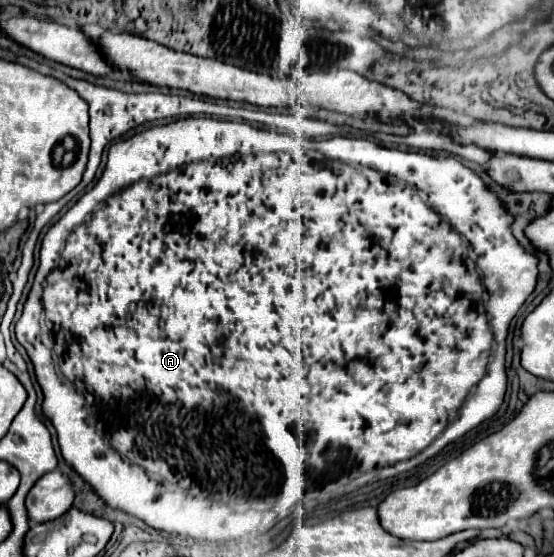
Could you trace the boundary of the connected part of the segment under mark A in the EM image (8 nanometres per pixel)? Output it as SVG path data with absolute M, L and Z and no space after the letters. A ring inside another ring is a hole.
M188 117L188 119L178 119L178 121L174 121L174 123L168 123L168 125L160 125L160 127L152 127L152 129L148 129L148 131L144 131L144 133L138 133L138 135L134 135L134 137L130 137L130 139L124 139L124 141L116 141L116 143L114 143L114 145L110 145L110 149L108 149L108 163L106 163L106 169L104 169L104 173L102 173L102 177L100 177L100 179L98 179L98 183L96 183L96 185L94 185L94 187L92 187L92 189L90 189L90 191L88 191L88 193L86 193L86 195L82 195L82 197L80 197L80 199L78 199L78 203L76 203L76 205L74 205L74 207L70 207L70 209L68 209L68 211L66 211L66 213L64 213L64 215L62 215L62 219L60 219L60 221L58 221L58 223L54 223L54 225L52 225L52 227L50 227L50 229L48 229L48 233L46 233L46 235L44 235L44 239L42 239L42 249L40 249L40 265L39 265L39 267L38 267L38 270L37 270L37 273L36 273L36 275L35 275L35 278L34 278L34 283L33 283L33 285L32 285L32 289L31 289L31 290L30 290L30 292L29 292L29 294L28 294L28 297L27 297L27 299L26 299L26 303L24 303L24 313L22 313L22 317L20 317L20 321L18 321L18 323L16 323L16 339L18 339L18 343L20 343L20 345L22 345L22 347L24 347L24 349L26 349L26 353L28 353L28 357L30 357L30 361L32 361L32 365L34 365L34 373L36 373L36 379L38 379L38 383L40 383L40 387L42 387L42 393L44 393L44 403L42 403L42 413L44 413L44 417L48 417L48 419L50 419L50 421L52 421L52 425L54 425L54 429L56 429L56 433L58 433L58 445L60 445L60 453L62 453L62 457L64 457L64 461L66 461L66 463L68 463L68 465L70 465L70 467L72 467L72 469L74 469L74 471L76 471L76 473L78 473L78 475L80 475L80 477L82 477L82 479L84 479L84 481L86 481L86 483L88 483L88 485L90 485L90 487L92 487L92 491L94 491L94 493L96 493L96 495L98 495L98 497L100 497L100 499L102 499L102 501L104 501L104 503L106 503L106 505L108 505L108 507L112 507L112 509L118 509L118 511L124 511L124 513L128 513L128 515L132 515L132 517L136 517L136 519L142 519L142 521L144 521L144 523L146 523L146 525L148 525L148 527L152 527L152 529L158 529L158 531L166 531L166 533L176 533L176 535L188 535L188 537L192 537L192 539L206 539L206 541L228 541L228 539L238 539L238 537L242 537L242 531L252 531L252 529L254 529L254 527L256 527L256 525L258 525L258 523L260 523L260 521L262 521L262 519L258 519L258 521L256 521L256 517L254 517L254 513L258 513L258 515L260 515L260 517L262 517L262 513L268 513L268 511L270 511L270 509L272 509L272 507L276 507L276 439L264 439L264 435L276 435L276 431L284 431L284 427L288 427L288 431L296 431L296 435L298 435L298 443L300 443L300 449L302 449L302 453L304 453L304 467L306 467L306 461L308 461L308 459L314 459L314 461L316 461L316 459L318 459L318 467L320 467L320 469L328 469L328 483L330 483L330 485L334 485L334 491L336 491L336 493L338 493L338 491L340 491L340 489L342 489L342 487L346 487L346 485L348 485L348 483L350 483L350 481L354 481L354 479L358 479L358 477L360 477L360 475L362 475L362 473L366 473L366 471L374 471L374 469L376 469L376 467L386 467L386 465L392 465L392 463L396 463L396 475L397 475L397 474L400 474L400 473L404 473L404 472L407 472L407 471L409 471L409 470L411 470L411 469L413 469L413 468L415 468L415 467L416 467L416 466L418 466L418 465L420 465L420 464L422 464L422 463L424 463L424 462L425 462L425 461L427 461L427 460L428 460L428 459L430 459L430 458L432 458L432 457L434 457L434 456L435 456L435 455L436 455L436 454L438 454L438 453L439 453L439 452L440 452L440 451L441 451L441 450L442 450L442 449L443 449L443 448L444 448L444 447L445 447L445 446L446 446L446 445L448 445L448 444L449 444L449 443L452 443L452 441L456 441L456 440L455 440L455 439L458 439L458 437L462 437L462 435L464 435L464 433L466 433L466 431L470 431L470 429L472 429L472 427L476 427L476 425L478 425L478 423L482 423L482 421L484 421L484 419L488 419L488 417L492 417L492 415L494 415L494 413L496 413L496 411L498 411L498 409L500 409L500 405L502 405L502 401L504 401L504 393L506 393L506 371L504 371L504 355L506 355L506 333L508 333L508 325L510 325L510 321L512 321L512 319L514 319L514 315L516 315L516 313L518 313L518 309L520 309L520 307L522 307L522 303L524 303L524 301L526 301L526 297L528 297L528 295L530 295L530 293L532 293L532 291L534 291L534 285L536 285L536 277L538 277L538 267L536 267L536 257L534 257L534 255L526 255L526 253L524 253L524 249L520 249L520 245L518 245L518 243L516 243L516 239L514 239L514 235L512 235L512 231L510 231L510 223L512 223L512 215L510 215L510 213L508 213L508 211L506 211L506 209L504 209L504 205L502 205L502 201L500 201L500 199L498 199L498 197L496 197L496 195L494 195L494 193L492 193L492 191L490 191L490 189L488 189L488 187L486 187L486 185L484 185L484 183L482 183L482 181L480 181L480 177L478 177L478 175L476 175L476 173L474 173L474 171L470 171L470 169L468 169L468 167L464 167L464 165L462 165L462 163L458 163L458 161L456 161L456 159L432 159L432 157L426 157L426 155L418 155L418 153L406 153L406 151L398 151L398 149L386 149L386 147L380 147L380 145L376 145L376 143L372 143L372 141L368 141L368 139L350 139L350 137L334 137L334 139L326 139L326 141L322 141L322 143L316 143L316 147L314 147L314 141L306 141L306 139L302 139L302 137L288 137L288 135L276 135L276 133L268 133L268 131L260 131L260 129L254 129L254 127L250 127L250 125L248 125L248 123L238 123L238 121L220 121L220 119L210 119L210 117L200 117L200 119L194 119L194 117ZM484 289L486 289L486 291L488 291L488 315L486 315L486 307L484 307ZM44 295L46 295L46 303L48 303L48 309L46 309L46 311L48 311L48 313L46 313L46 315L48 315L48 317L50 317L50 319L48 319L48 323L50 323L50 341L52 341L52 347L50 347L50 345L46 345L46 343L44 343L44 341L42 341L42 337L40 337L40 315L42 315L42 303L44 303ZM474 385L476 385L476 393L474 393L474 397L472 397L472 401L468 401L468 399L466 399L466 395L468 395L468 391L470 391L470 389L472 389L472 387L474 387ZM262 481L264 481L264 511L254 511L254 513L248 513L248 511L252 511L252 509L256 509L256 505L258 505L258 503L260 503L260 501L262 501Z

